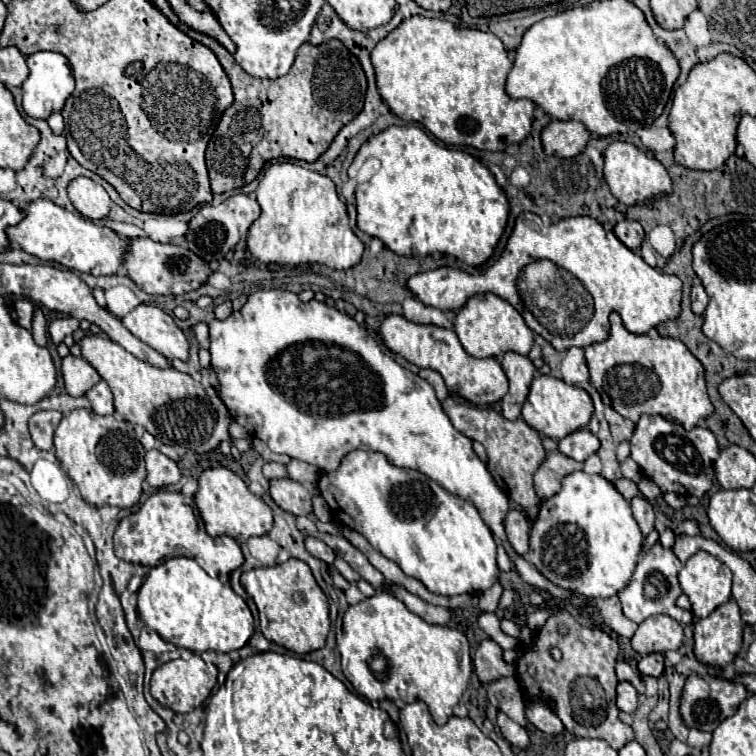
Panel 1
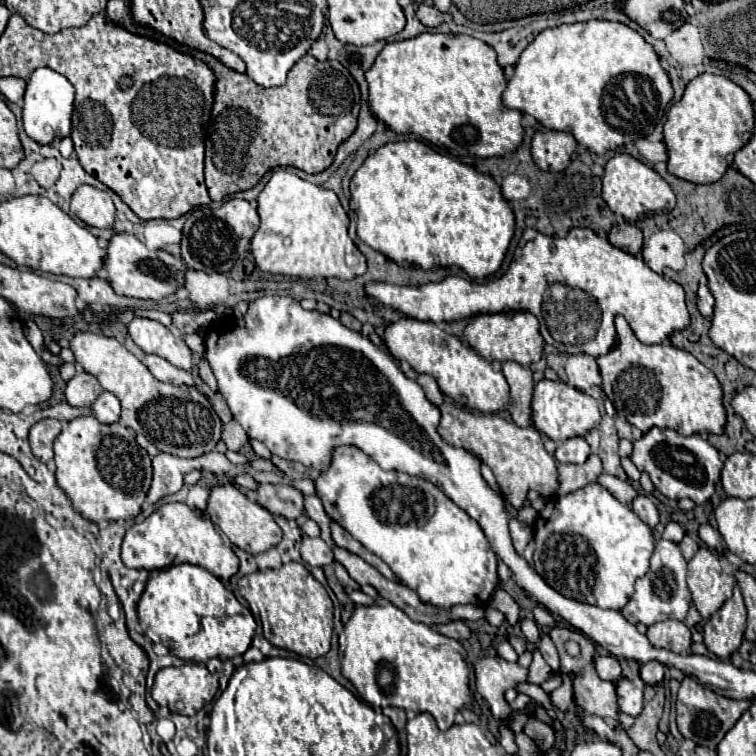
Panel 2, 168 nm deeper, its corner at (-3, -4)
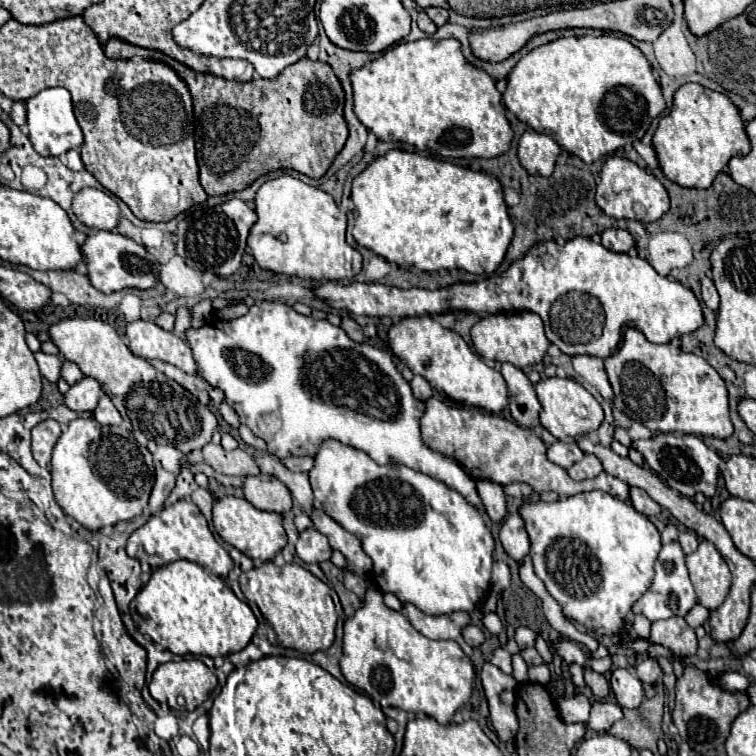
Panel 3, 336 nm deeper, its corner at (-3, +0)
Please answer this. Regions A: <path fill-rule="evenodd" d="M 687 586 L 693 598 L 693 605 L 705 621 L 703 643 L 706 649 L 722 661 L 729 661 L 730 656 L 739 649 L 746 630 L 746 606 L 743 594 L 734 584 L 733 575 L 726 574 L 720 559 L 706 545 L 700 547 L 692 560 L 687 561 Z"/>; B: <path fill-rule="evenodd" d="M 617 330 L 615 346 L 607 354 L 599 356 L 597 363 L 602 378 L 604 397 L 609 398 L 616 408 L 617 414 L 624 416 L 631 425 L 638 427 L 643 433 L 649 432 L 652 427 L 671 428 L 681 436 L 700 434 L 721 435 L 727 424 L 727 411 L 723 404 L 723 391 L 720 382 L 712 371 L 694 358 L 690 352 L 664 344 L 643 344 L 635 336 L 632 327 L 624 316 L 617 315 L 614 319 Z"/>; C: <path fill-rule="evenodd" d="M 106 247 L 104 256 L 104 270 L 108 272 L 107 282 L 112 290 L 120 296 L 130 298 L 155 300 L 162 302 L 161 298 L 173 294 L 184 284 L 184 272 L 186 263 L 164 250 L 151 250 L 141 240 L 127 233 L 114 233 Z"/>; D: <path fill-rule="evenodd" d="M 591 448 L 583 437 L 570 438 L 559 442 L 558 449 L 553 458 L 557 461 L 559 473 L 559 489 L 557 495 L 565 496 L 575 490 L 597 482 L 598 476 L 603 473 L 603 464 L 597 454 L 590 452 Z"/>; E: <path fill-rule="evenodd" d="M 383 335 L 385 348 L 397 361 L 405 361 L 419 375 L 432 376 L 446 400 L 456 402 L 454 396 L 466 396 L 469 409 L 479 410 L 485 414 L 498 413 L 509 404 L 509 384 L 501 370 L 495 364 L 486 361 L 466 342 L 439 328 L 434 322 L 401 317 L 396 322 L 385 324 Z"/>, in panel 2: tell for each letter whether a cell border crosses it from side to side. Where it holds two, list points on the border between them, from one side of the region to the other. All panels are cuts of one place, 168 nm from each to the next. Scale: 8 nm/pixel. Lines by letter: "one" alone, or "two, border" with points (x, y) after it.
A: two, border (734, 584), (731, 595), (705, 621)
B: one
C: one
D: two, border (590, 452), (582, 463), (557, 463)
E: one

